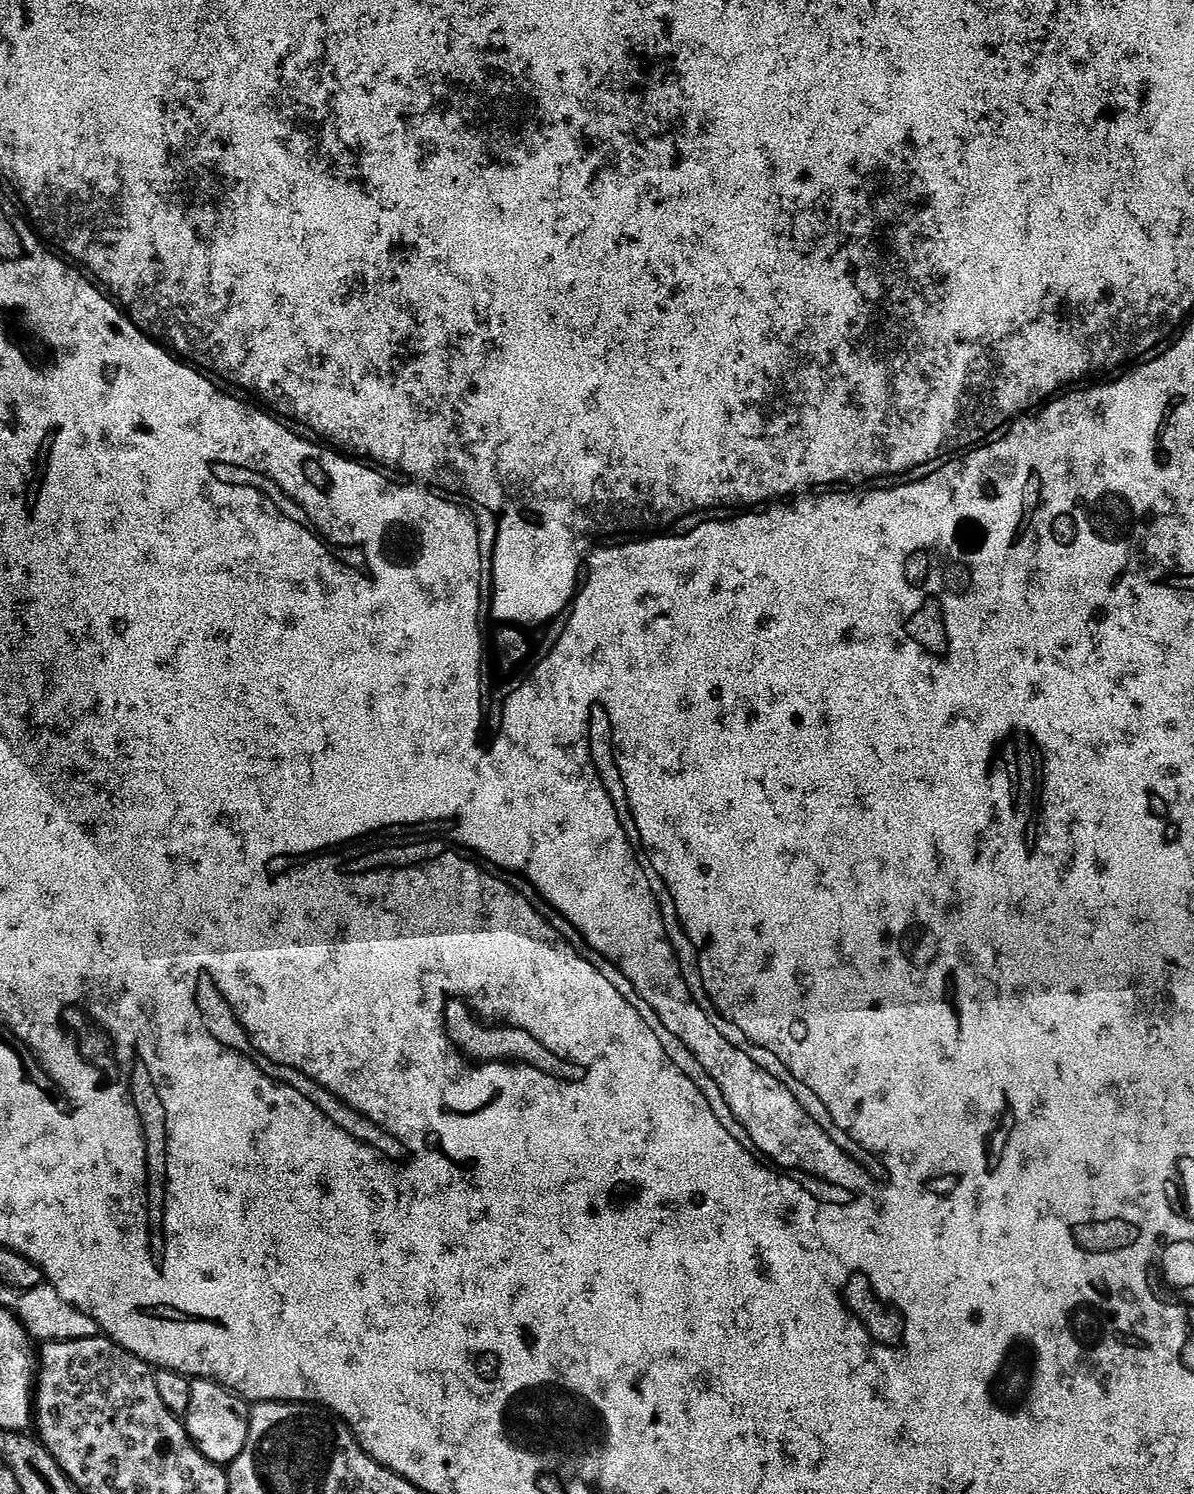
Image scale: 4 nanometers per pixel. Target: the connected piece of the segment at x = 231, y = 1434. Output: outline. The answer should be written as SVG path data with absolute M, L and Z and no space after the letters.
M193 1379L186 1427L190 1438L203 1456L210 1458L210 1462L215 1464L230 1466L246 1446L249 1411L249 1401L236 1395L229 1388L215 1384L212 1380Z

